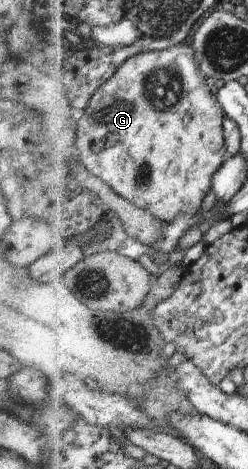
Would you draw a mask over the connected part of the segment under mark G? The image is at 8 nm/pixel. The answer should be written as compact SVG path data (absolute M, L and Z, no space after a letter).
M182 43L166 50L143 52L133 56L119 70L119 73L116 73L116 76L95 94L88 109L76 116L70 147L75 152L80 167L88 174L94 174L101 178L110 187L110 192L117 193L135 205L149 210L156 218L160 218L164 222L174 222L183 212L200 212L208 193L213 191L216 173L224 166L228 155L230 155L225 133L227 117L226 110L219 101L218 95L214 95L214 91L211 89L211 80L204 74L199 59L196 58L196 49L193 45Z

